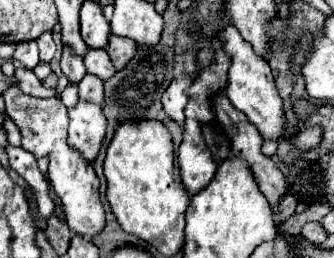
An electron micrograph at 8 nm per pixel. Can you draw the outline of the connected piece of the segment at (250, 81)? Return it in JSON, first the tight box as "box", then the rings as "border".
{"box":[221,24,283,140],"border":[[[229,24],[221,30],[221,48],[223,52],[229,56],[231,66],[229,66],[229,78],[227,78],[227,96],[231,100],[231,104],[241,110],[261,132],[261,136],[265,140],[269,138],[279,138],[283,134],[283,102],[281,96],[277,94],[277,88],[273,84],[273,74],[269,64],[257,56],[257,52],[253,50],[253,46],[243,40],[243,36],[239,34],[239,30]]]}

